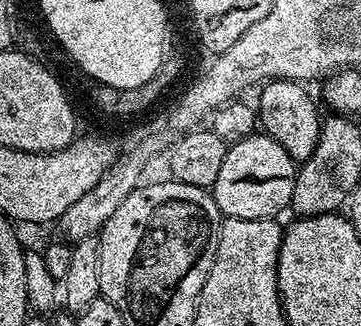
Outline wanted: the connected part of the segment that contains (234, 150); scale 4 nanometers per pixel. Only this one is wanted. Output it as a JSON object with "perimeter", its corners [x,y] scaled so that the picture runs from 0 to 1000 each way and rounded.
{"perimeter":[[[729,402],[695,408],[681,426],[634,445],[626,463],[626,491],[604,525],[604,549],[584,574],[587,607],[620,666],[657,666],[659,672],[726,672],[729,666],[773,669],[784,641],[795,644],[809,626],[814,561],[820,558],[823,497],[756,420]]]}

